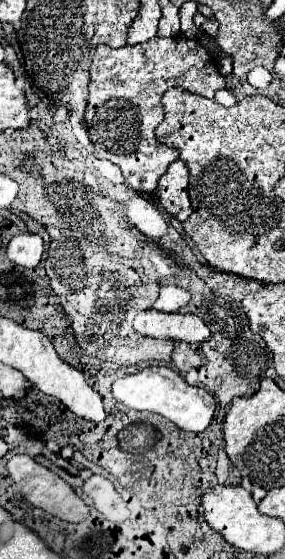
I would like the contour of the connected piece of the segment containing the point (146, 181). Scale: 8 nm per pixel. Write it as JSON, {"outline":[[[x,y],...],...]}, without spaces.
{"outline":[[[176,34],[170,38],[154,36],[152,40],[148,40],[144,44],[122,46],[116,50],[110,46],[98,44],[92,66],[90,66],[90,94],[88,94],[88,106],[84,112],[84,120],[86,120],[88,132],[90,132],[90,142],[94,146],[92,152],[96,158],[114,162],[122,170],[122,176],[126,178],[128,188],[132,188],[140,194],[152,196],[156,192],[156,182],[160,180],[160,176],[180,156],[180,150],[158,144],[156,136],[154,136],[156,126],[162,122],[160,98],[172,86],[182,86],[192,92],[198,90],[200,96],[214,98],[214,92],[226,86],[226,78],[216,70],[212,58],[204,50],[204,46],[182,34]]]}

